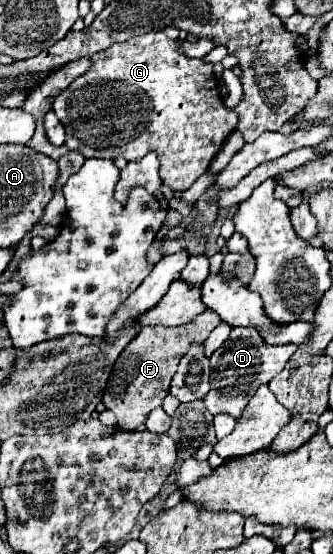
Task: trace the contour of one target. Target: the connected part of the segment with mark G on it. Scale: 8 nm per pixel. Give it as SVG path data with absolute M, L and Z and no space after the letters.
M148 31L92 55L90 71L74 79L68 89L56 97L52 109L66 129L66 145L72 151L112 161L118 157L136 161L148 151L156 151L160 177L172 191L186 191L202 173L206 173L212 157L238 123L238 115L228 109L220 97L212 65L202 63L202 59L184 57L176 51L176 41L168 39L164 31Z

